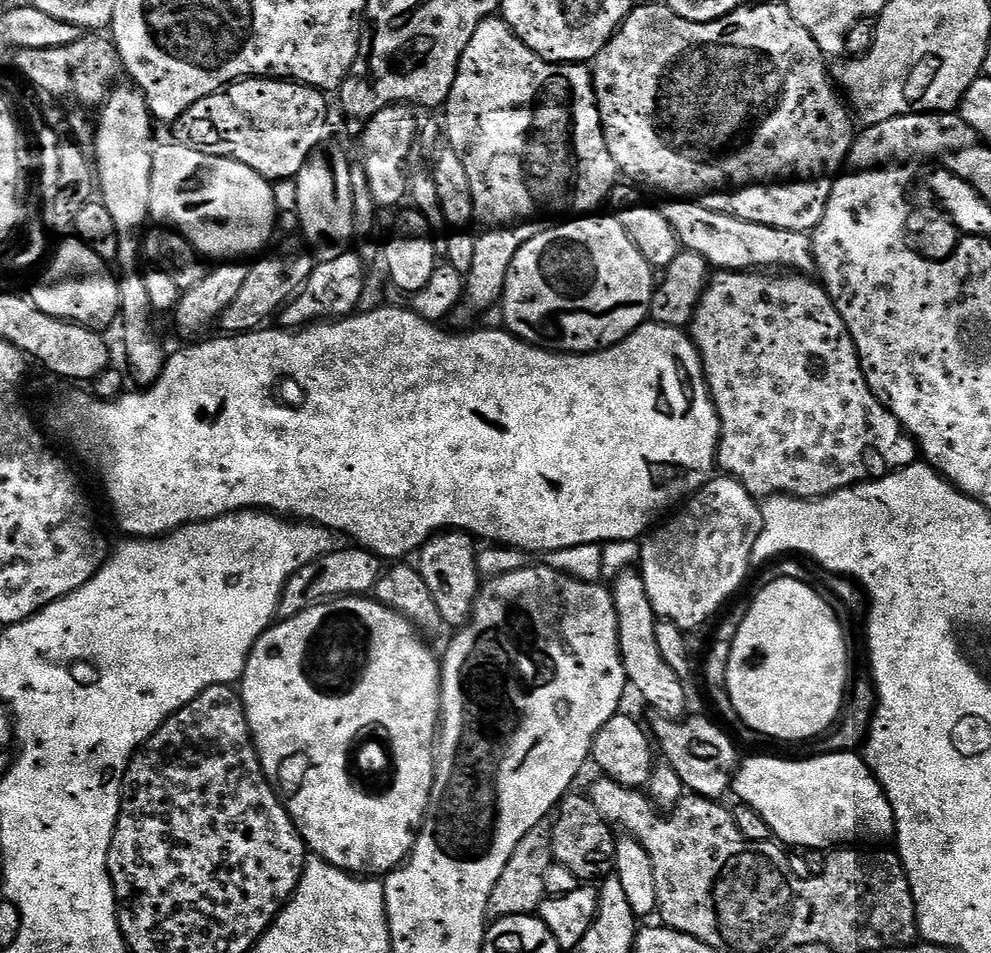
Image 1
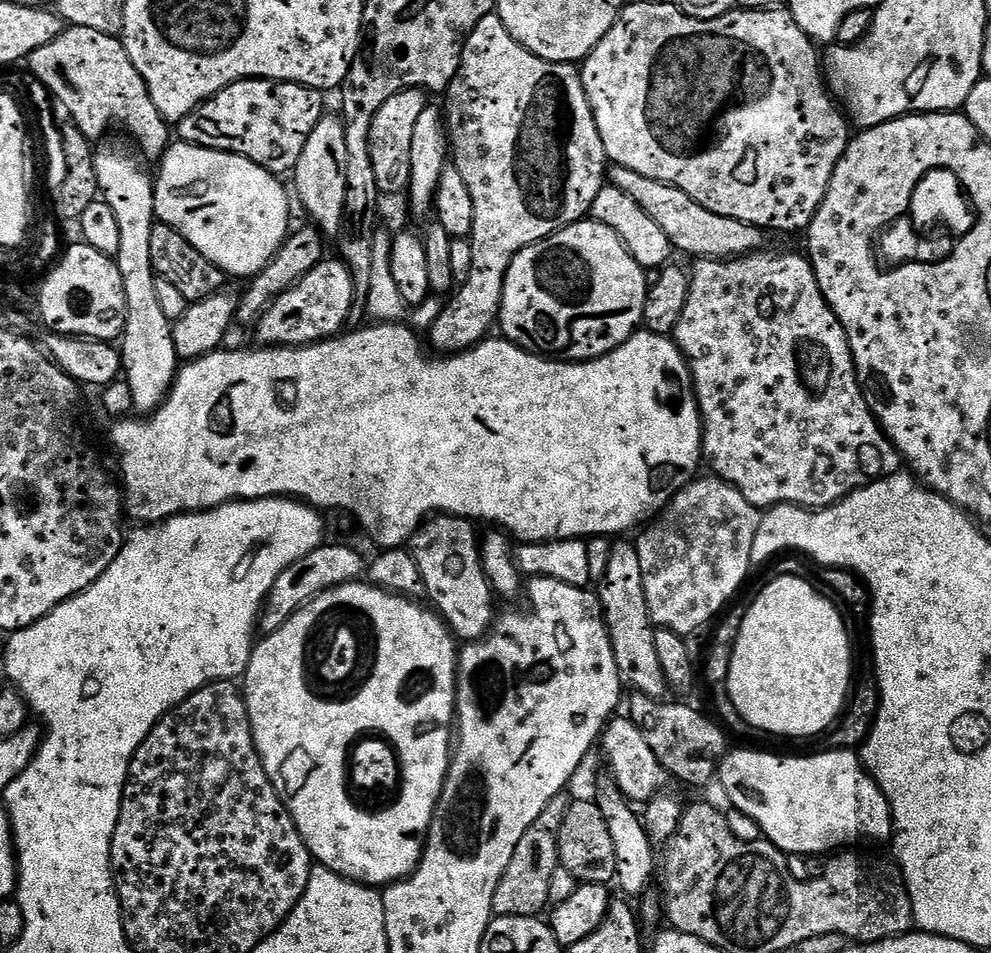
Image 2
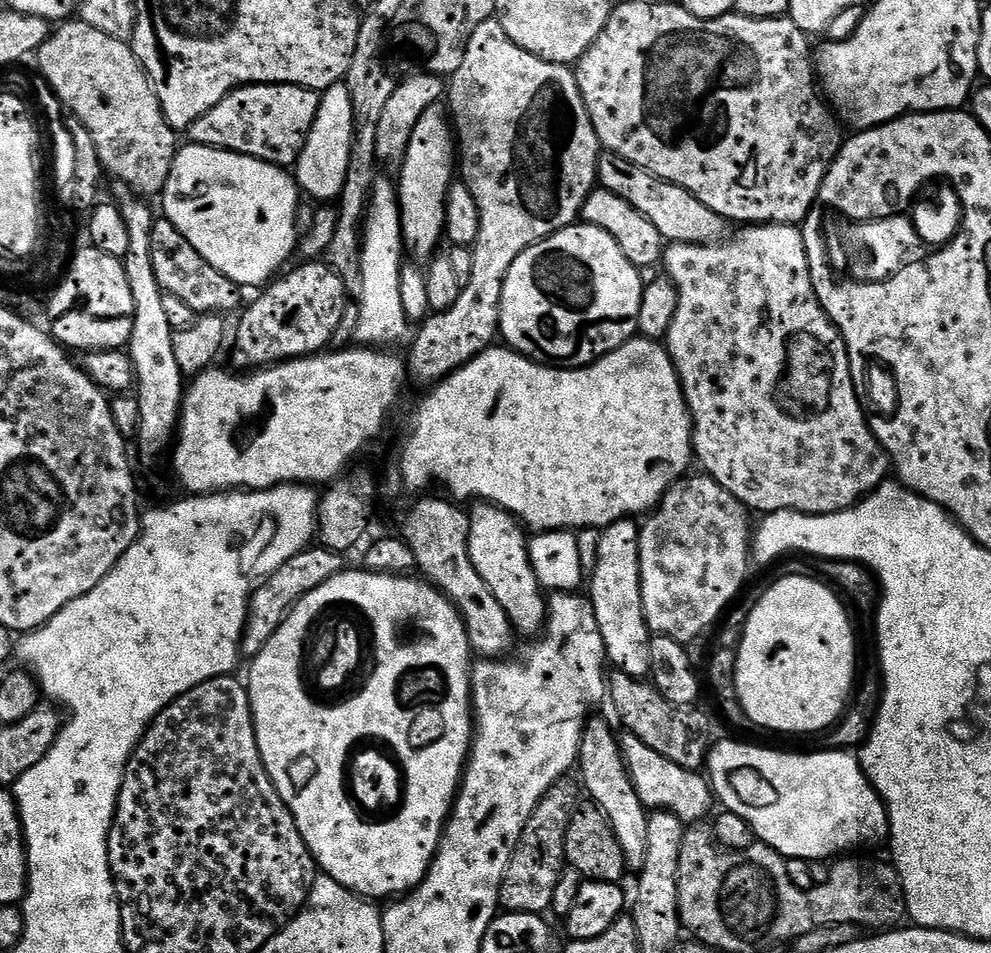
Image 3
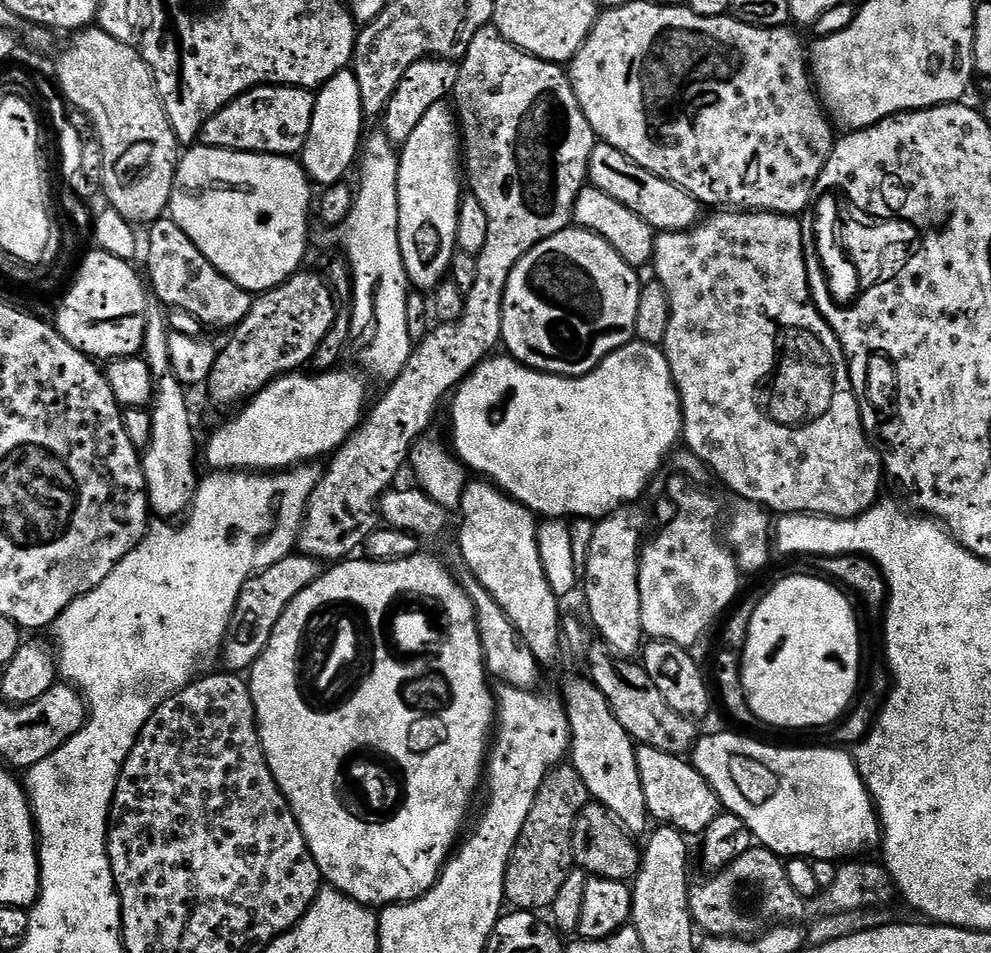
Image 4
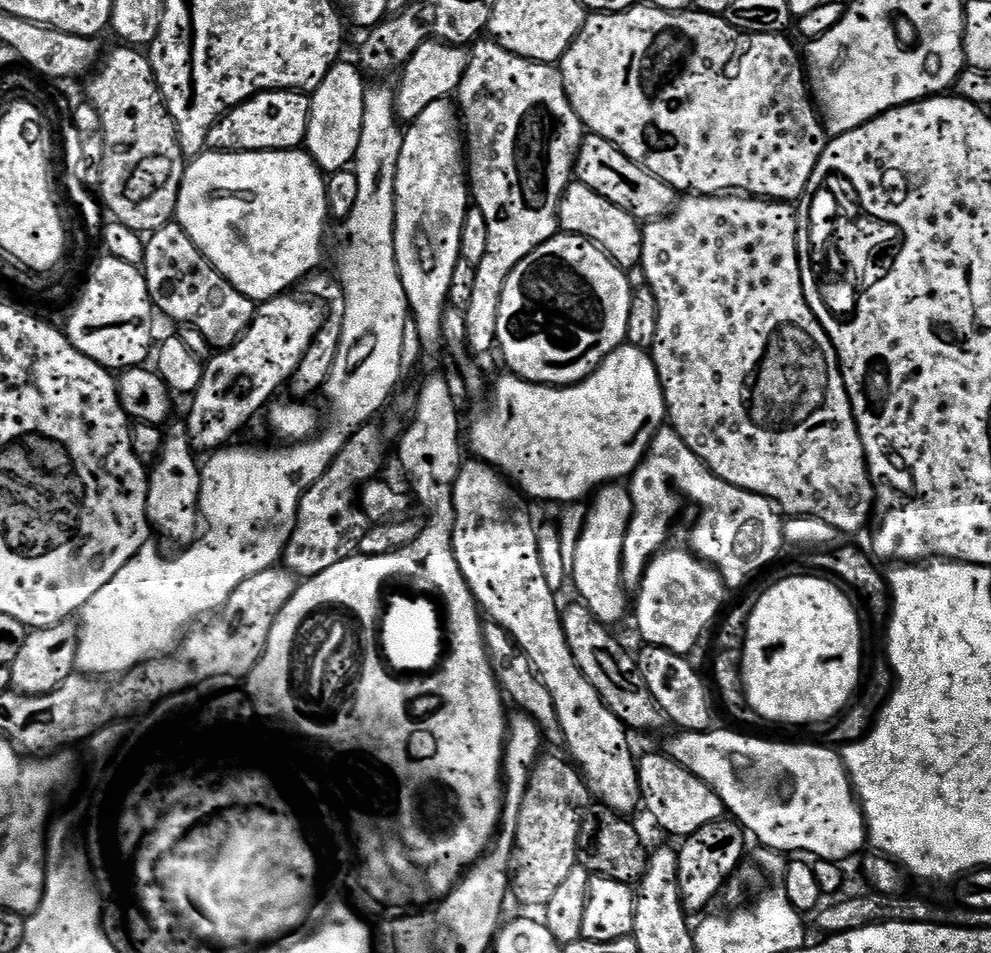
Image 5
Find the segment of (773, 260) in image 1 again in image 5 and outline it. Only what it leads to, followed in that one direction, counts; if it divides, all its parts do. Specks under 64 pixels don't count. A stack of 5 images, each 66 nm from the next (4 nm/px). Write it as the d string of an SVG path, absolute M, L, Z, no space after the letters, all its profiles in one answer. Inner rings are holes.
M585 135L576 155L574 176L579 183L590 186L590 190L602 194L602 198L622 206L622 210L641 222L669 216L678 203L676 189L662 182L662 178L650 174L650 170L638 166L638 162L626 158L626 154L622 154L614 142L606 142L606 138L601 136Z

